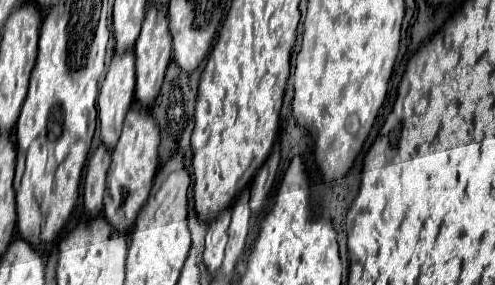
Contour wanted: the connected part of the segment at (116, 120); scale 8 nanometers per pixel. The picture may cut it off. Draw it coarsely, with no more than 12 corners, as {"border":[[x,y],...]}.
{"border":[[134,53],[116,55],[100,81],[98,121],[112,151],[134,99]]}

